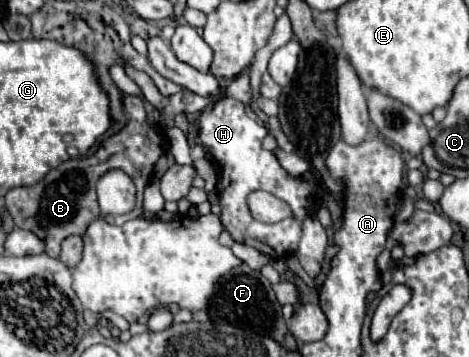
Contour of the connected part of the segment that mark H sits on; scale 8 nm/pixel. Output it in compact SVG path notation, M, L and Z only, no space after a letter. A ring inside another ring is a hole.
M228 97L212 107L206 107L198 117L198 131L196 131L196 145L208 149L212 161L218 169L218 195L220 195L220 209L222 209L222 225L232 235L236 243L250 245L256 251L268 255L270 259L286 257L298 251L298 243L302 237L302 223L306 217L314 215L314 193L316 183L304 177L292 177L284 171L278 157L272 151L262 147L262 139L266 137L266 129L262 123L254 121L246 115L244 103ZM254 189L264 189L274 193L276 197L284 199L292 215L278 223L260 223L256 221L246 205L246 195Z

